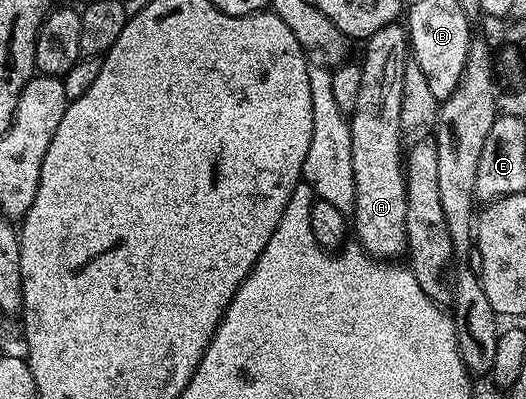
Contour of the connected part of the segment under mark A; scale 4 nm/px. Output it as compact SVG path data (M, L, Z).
M400 22L379 29L379 33L364 40L365 59L360 60L363 82L359 84L359 102L349 119L351 169L355 177L351 227L356 242L368 255L386 261L396 260L407 251L407 189L399 105L403 101L403 69L408 45L409 36Z

